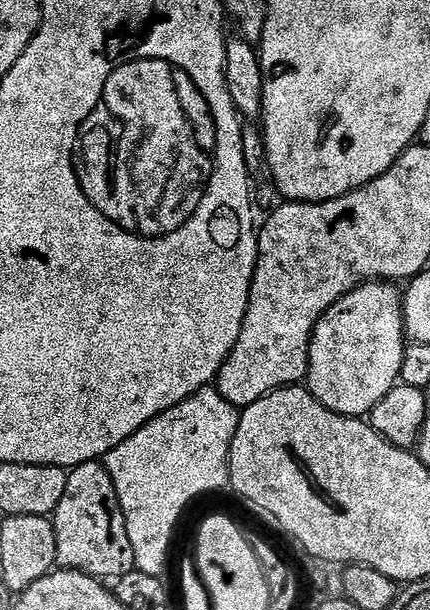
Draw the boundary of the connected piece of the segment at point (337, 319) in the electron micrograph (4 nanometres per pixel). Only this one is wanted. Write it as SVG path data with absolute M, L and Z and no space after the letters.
M366 282L341 296L315 326L306 389L325 409L346 418L363 418L389 396L394 386L400 385L404 349L400 287L389 282Z

